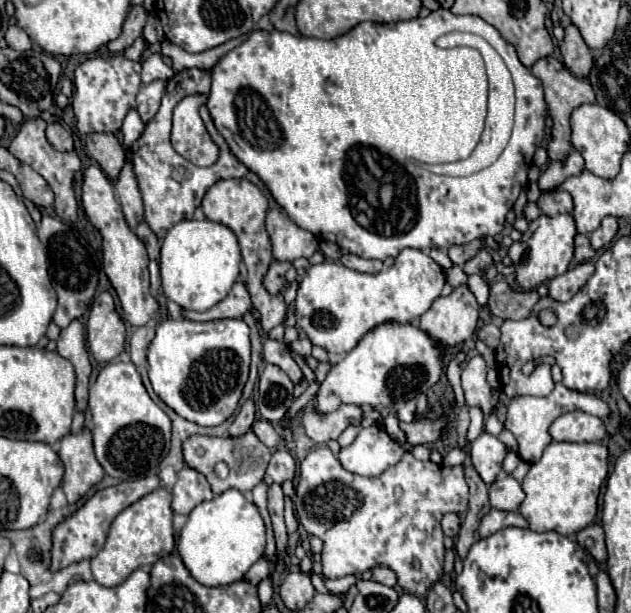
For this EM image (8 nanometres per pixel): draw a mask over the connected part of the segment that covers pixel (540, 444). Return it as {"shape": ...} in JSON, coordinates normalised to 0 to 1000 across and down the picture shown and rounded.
{"shape":[[[889,625],[880,628],[880,635],[873,638],[873,644],[867,648],[816,648],[807,654],[807,670],[803,670],[803,684],[800,684],[800,700],[807,700],[816,716],[819,716],[819,726],[823,726],[823,746],[845,759],[848,752],[854,752],[854,746],[861,742],[861,732],[876,719],[873,710],[870,710],[870,693],[889,677],[889,674],[899,674],[899,670],[927,670],[927,674],[937,674],[937,677],[946,677],[946,680],[968,680],[968,667],[965,661],[943,648],[943,644],[933,644],[933,641],[914,641],[914,638],[905,638],[899,631],[892,631]]]}

